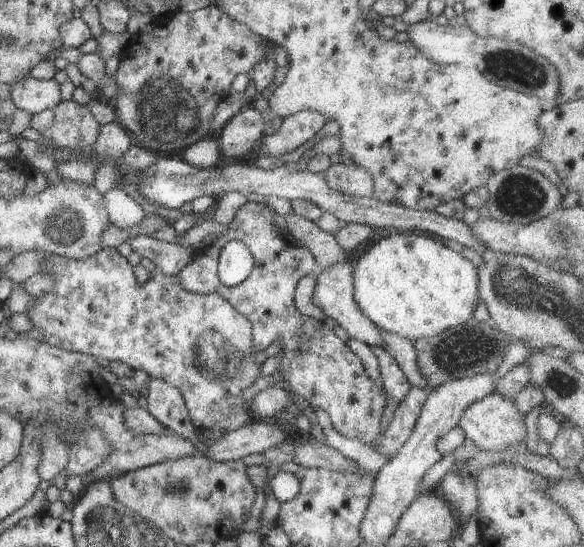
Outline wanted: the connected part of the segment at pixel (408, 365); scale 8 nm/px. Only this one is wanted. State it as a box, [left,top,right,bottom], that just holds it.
[380,330,432,394]

